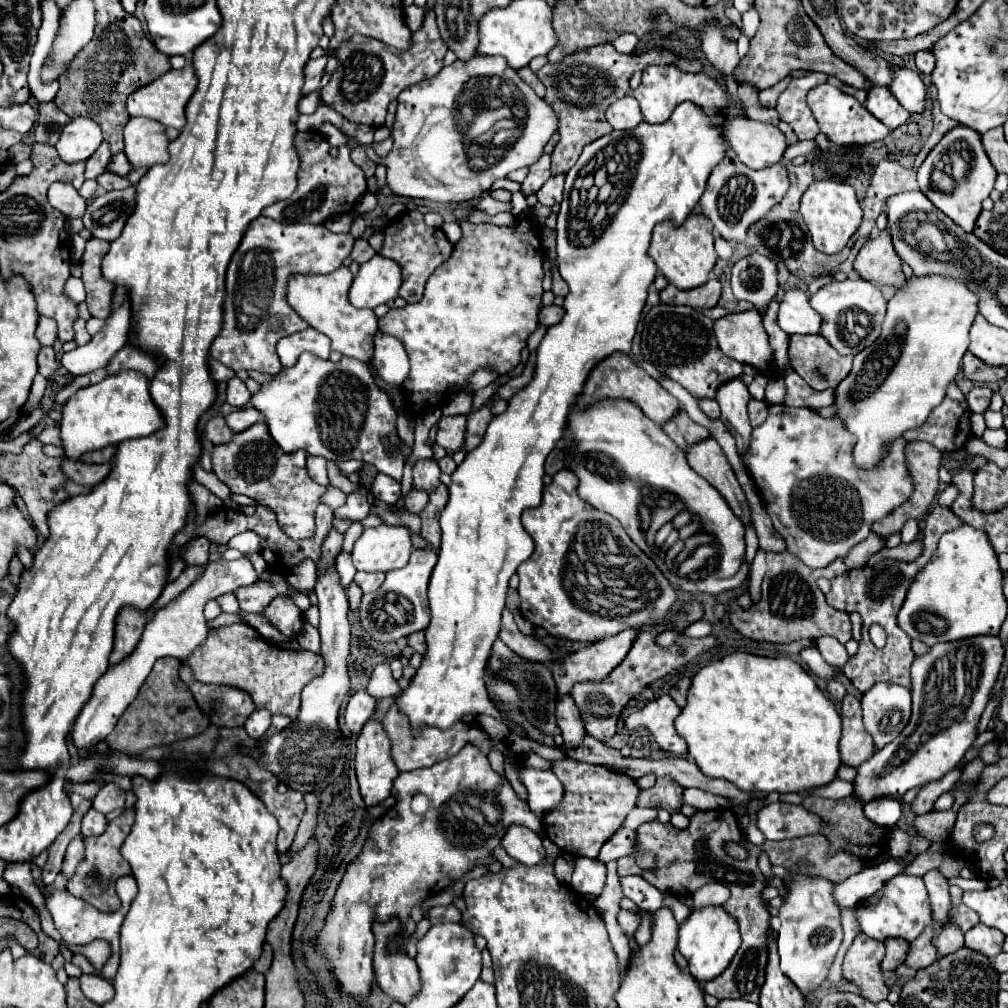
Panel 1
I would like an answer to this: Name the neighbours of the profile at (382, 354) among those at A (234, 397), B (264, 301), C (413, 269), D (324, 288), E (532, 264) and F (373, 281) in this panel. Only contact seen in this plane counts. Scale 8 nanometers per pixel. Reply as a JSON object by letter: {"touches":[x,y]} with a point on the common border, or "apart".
{"A":"apart","B":"apart","C":"apart","D":{"touches":[373,346]},"E":{"touches":[404,350]},"F":"apart"}

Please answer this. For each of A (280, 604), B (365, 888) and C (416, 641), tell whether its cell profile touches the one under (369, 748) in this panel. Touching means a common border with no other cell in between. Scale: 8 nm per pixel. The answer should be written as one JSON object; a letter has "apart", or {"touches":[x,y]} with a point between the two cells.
{"A":"apart","B":{"touches":[393,782]},"C":"apart"}

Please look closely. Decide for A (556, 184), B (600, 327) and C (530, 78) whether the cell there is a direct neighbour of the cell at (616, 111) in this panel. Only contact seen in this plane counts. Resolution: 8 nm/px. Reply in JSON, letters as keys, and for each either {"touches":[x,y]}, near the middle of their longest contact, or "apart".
{"A":"apart","B":{"touches":[629,130]},"C":"apart"}

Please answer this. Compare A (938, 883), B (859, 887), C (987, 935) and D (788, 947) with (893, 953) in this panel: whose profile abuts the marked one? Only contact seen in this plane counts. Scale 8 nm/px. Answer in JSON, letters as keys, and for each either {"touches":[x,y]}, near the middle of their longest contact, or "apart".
{"A":"apart","B":"apart","C":"apart","D":"apart"}

